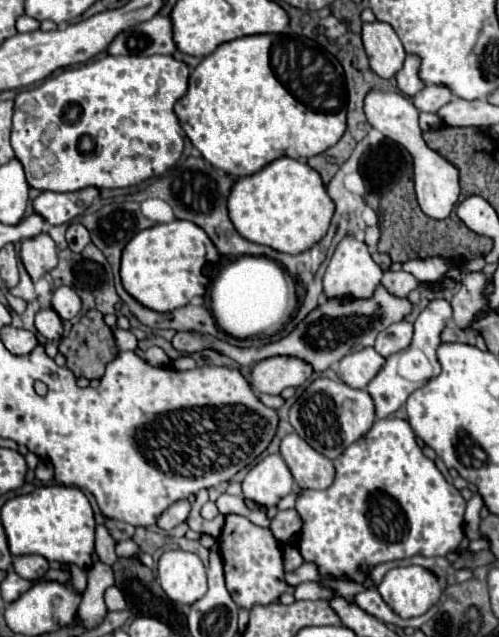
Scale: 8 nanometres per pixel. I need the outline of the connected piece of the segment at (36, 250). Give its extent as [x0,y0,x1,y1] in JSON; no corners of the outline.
[20,231,58,281]

